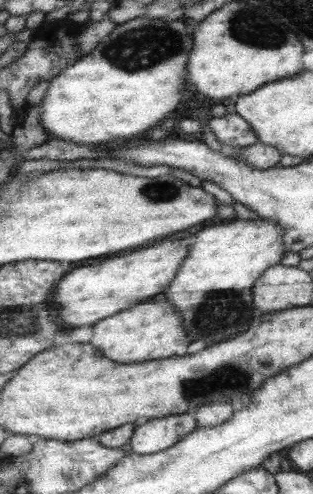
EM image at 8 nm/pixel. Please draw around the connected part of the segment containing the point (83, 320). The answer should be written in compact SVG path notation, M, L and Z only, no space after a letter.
M164 240L162 244L150 246L146 250L74 270L62 280L62 286L59 285L58 293L54 296L61 322L72 328L92 326L150 298L166 295L166 290L181 272L182 265L186 264L191 250L192 244L184 246L180 240Z

